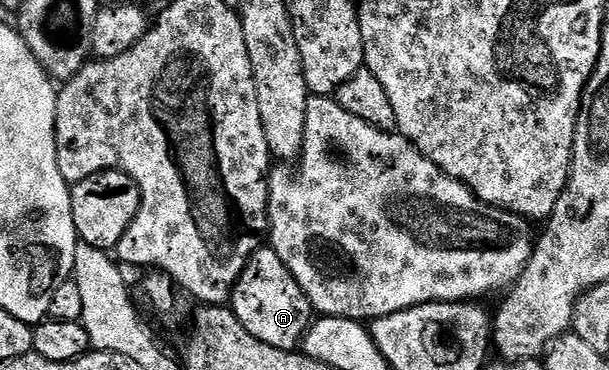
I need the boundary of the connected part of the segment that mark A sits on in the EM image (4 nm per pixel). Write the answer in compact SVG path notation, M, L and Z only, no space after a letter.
M262 245L249 258L248 265L243 269L237 283L231 288L231 309L235 313L235 317L239 317L243 329L247 329L247 333L251 333L251 337L259 337L259 341L263 341L263 345L275 345L275 349L284 351L298 350L302 346L305 334L309 332L309 328L315 322L315 312L311 301L303 293L303 289L299 289L299 283L295 281L295 277L291 277L287 265L283 265L283 261L279 261L279 253L275 253L272 246L269 245Z

